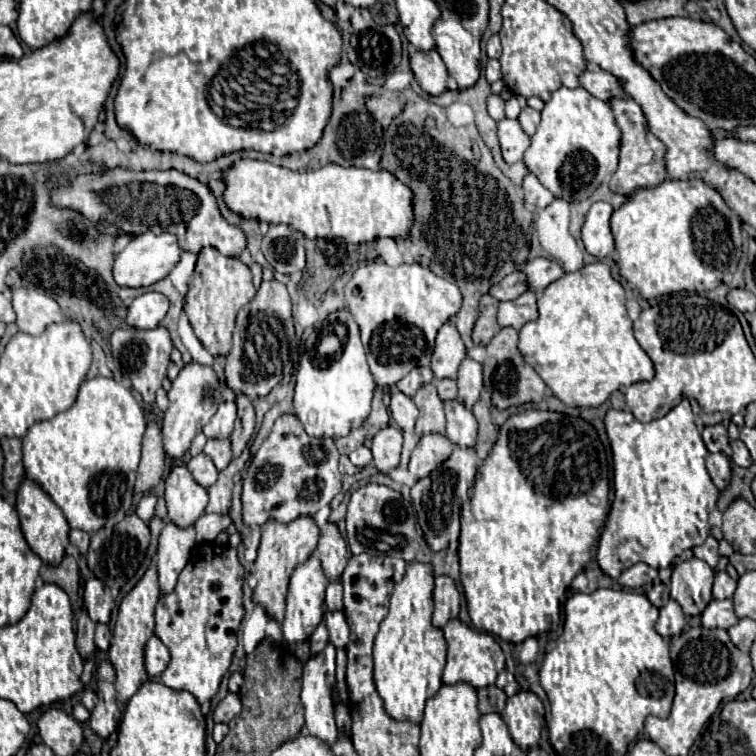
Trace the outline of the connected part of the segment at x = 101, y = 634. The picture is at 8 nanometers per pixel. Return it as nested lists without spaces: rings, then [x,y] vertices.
[[[98,625],[96,627],[96,645],[98,645],[98,649],[100,651],[106,651],[108,647],[110,647],[110,631],[108,631],[108,627],[106,625]]]

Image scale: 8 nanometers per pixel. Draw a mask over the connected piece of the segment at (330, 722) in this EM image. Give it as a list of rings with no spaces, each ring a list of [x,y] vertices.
[[[328,643],[322,653],[308,659],[302,675],[302,705],[306,709],[306,729],[312,737],[320,737],[320,741],[324,741],[324,745],[328,747],[332,747],[338,737],[330,697],[336,669],[334,657],[336,647]]]

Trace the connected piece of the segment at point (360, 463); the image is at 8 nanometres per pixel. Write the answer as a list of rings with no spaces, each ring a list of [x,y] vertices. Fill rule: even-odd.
[[[360,445],[358,449],[354,449],[354,451],[350,453],[350,461],[352,461],[356,467],[366,467],[366,465],[372,461],[372,453],[370,453],[368,447]]]

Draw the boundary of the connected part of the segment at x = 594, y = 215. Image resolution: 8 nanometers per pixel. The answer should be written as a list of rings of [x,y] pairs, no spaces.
[[[594,203],[582,225],[582,241],[590,255],[602,259],[614,251],[614,239],[610,233],[612,207],[608,203]]]

